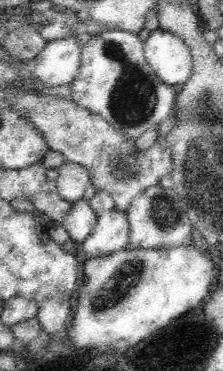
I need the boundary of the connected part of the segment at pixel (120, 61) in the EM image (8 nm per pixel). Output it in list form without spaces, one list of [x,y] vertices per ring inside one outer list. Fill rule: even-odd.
[[[98,29],[98,33],[91,36],[90,41],[81,47],[81,64],[76,79],[70,84],[70,99],[92,114],[100,115],[112,128],[133,140],[152,127],[158,128],[161,121],[174,113],[178,88],[164,83],[146,62],[143,42],[138,34],[119,29]]]

